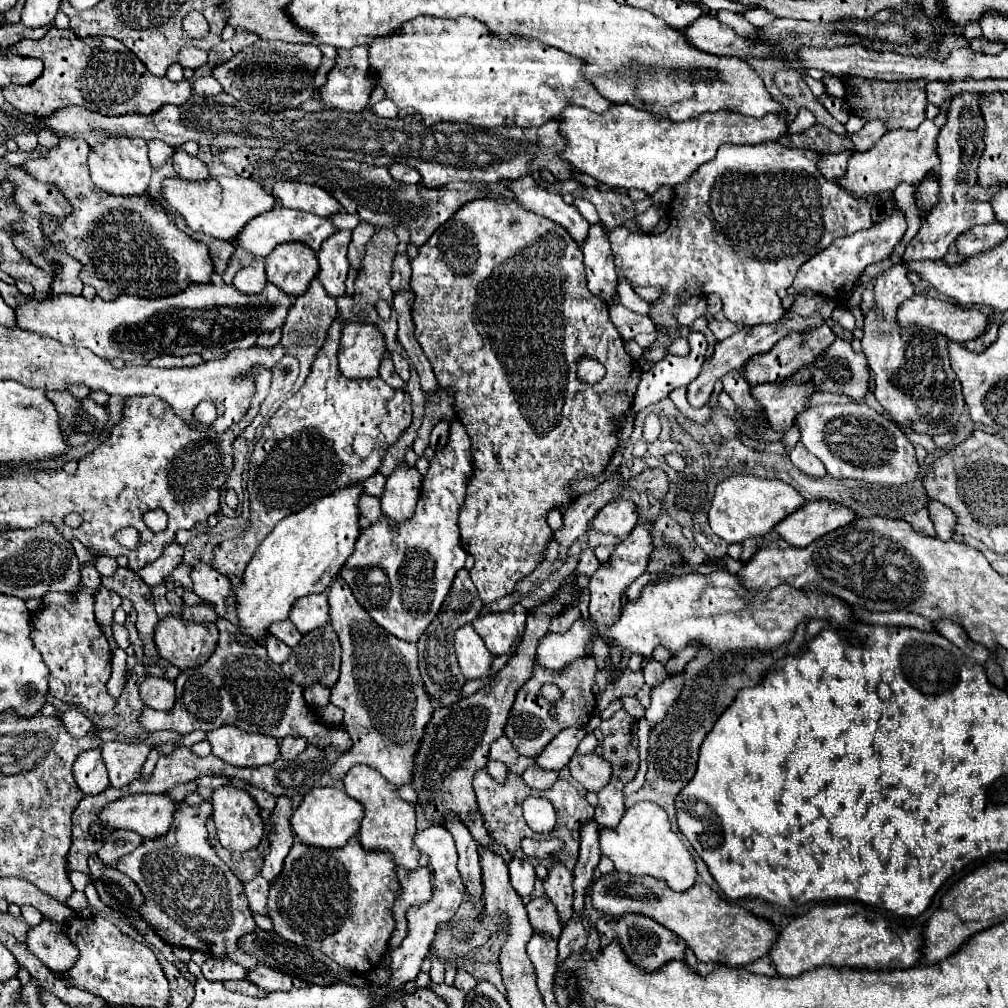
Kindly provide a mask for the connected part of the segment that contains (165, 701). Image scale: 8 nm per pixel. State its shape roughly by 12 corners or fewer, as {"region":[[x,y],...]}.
{"region":[[144,678],[140,698],[152,710],[170,710],[174,682]]}

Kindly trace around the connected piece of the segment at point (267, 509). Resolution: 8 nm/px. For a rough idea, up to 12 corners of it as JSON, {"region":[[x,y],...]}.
{"region":[[336,318],[272,414],[246,487],[252,528],[214,550],[240,578],[280,520],[378,470],[408,392],[348,380]]}

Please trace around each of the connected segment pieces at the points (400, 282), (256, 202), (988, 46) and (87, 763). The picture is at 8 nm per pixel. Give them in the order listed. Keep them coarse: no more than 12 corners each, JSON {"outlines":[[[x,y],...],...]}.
{"outlines":[[[406,254],[392,262],[392,292],[410,290],[410,260]],[[168,178],[162,198],[192,230],[236,242],[276,206],[254,180]],[[986,36],[972,40],[976,52],[1000,54],[1004,44],[992,44]],[[86,750],[74,762],[84,794],[110,786],[100,750]]]}

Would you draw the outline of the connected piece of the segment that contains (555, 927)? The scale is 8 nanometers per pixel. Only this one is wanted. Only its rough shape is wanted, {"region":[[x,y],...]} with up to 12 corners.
{"region":[[532,898],[526,906],[536,932],[558,938],[562,920],[552,900]]}

